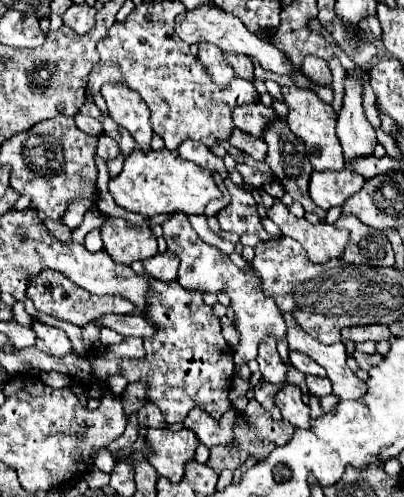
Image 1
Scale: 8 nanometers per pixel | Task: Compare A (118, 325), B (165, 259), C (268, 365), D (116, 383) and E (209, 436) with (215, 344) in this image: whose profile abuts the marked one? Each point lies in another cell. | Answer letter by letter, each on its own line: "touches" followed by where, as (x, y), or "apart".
A: touches (149, 323)
B: touches (161, 280)
C: apart
D: touches (124, 377)
E: touches (205, 413)

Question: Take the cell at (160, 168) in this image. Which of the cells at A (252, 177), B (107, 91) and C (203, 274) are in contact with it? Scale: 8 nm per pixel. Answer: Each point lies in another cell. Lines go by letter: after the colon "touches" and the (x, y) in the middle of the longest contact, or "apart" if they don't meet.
A: apart
B: touches (141, 149)
C: touches (180, 211)

